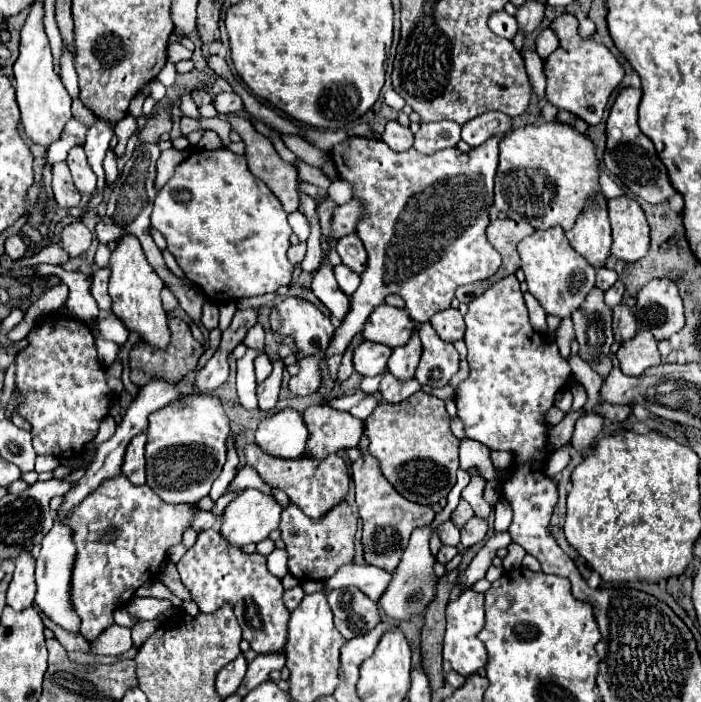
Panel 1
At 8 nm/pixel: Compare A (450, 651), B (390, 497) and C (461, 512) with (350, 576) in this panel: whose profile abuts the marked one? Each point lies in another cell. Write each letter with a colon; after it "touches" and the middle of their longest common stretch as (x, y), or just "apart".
A: apart
B: touches (380, 568)
C: apart

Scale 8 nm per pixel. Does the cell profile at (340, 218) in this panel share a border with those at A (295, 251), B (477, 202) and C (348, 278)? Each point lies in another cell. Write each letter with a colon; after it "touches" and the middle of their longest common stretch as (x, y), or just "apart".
A: apart
B: touches (362, 211)
C: apart

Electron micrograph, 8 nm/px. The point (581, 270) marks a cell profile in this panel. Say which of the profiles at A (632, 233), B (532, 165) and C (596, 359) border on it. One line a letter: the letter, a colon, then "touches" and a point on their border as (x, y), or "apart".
A: apart
B: touches (552, 226)
C: touches (582, 303)

